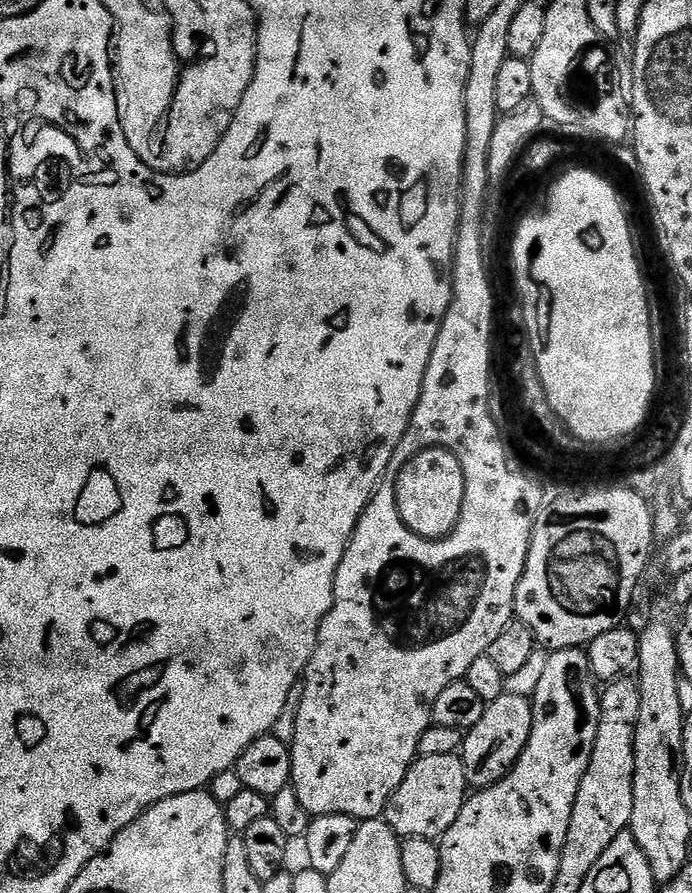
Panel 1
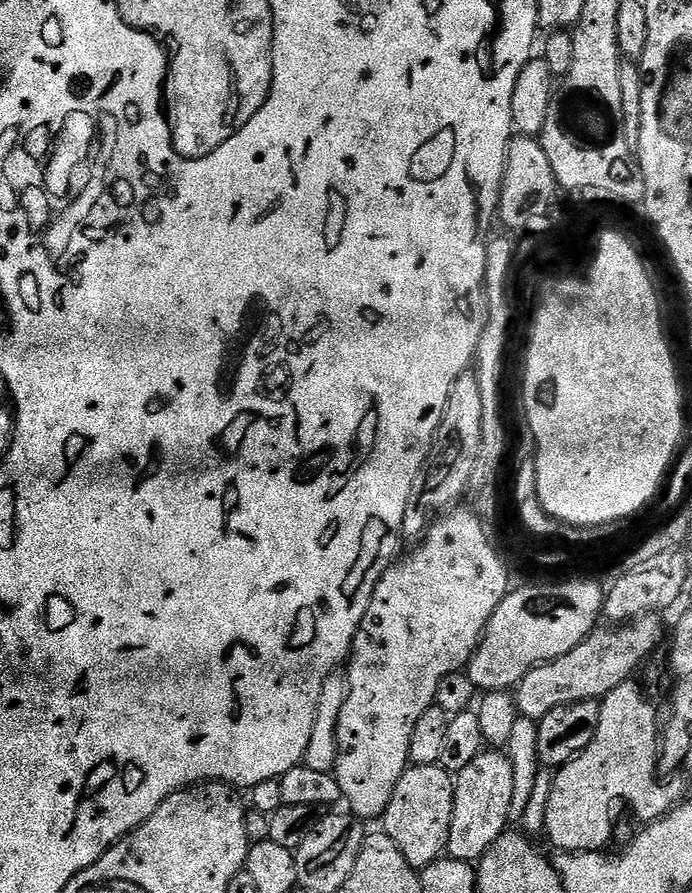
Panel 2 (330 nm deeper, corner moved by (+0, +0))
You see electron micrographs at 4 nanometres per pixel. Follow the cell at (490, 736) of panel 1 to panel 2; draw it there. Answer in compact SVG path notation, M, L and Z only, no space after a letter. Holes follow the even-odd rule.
M485 750L478 754L478 758L474 758L474 762L470 762L470 766L466 766L466 770L455 773L454 783L454 814L450 818L450 838L446 852L454 860L478 862L509 827L514 770L503 751Z

